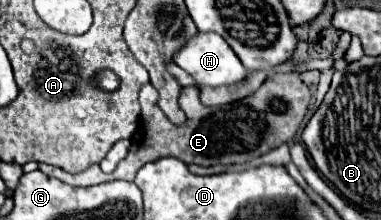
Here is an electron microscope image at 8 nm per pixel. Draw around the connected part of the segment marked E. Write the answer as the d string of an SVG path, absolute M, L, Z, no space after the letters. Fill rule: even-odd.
M166 62L166 70L176 78L176 82L184 88L180 94L180 108L186 114L186 122L182 126L172 124L162 110L156 104L156 90L152 84L144 84L138 94L138 102L142 108L142 120L140 120L140 130L132 138L130 152L126 154L124 160L118 162L116 170L110 174L104 174L98 166L88 166L88 170L80 174L68 174L56 166L40 164L38 168L48 174L56 176L62 182L68 182L72 186L94 186L94 184L104 184L112 180L128 180L132 182L136 172L152 160L164 158L164 156L174 156L186 164L200 164L200 166L214 166L214 164L242 164L250 158L262 156L270 152L272 148L290 142L300 128L308 102L310 102L310 90L308 86L300 80L298 74L280 74L272 72L264 86L256 90L256 94L250 94L248 98L242 98L238 102L226 104L226 106L202 106L198 98L198 88L192 86L192 76L184 72L180 66L174 62Z

